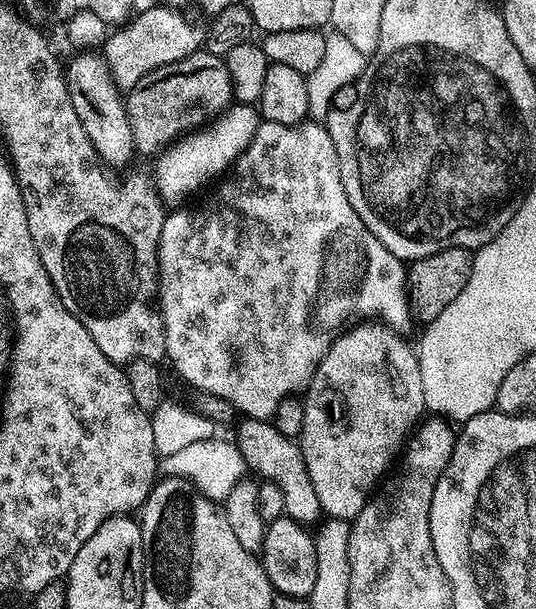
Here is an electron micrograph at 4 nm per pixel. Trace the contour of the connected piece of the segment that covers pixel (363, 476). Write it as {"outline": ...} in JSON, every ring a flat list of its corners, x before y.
{"outline":[[360,322,352,327,341,331,333,340,320,359,316,373,306,385,302,396,302,434,298,437,302,458,306,462,310,482,314,482,314,494,318,494,321,509,331,518,349,522,355,520,356,515,364,509,426,412,426,394,422,390,422,370,417,349,413,345,411,348,396,333,399,331,387,323]]}

